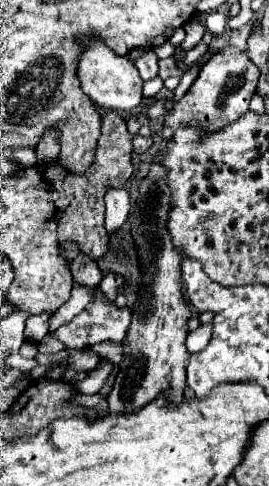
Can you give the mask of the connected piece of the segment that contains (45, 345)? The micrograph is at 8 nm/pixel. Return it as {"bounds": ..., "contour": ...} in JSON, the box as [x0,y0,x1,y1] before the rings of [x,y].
{"bounds":[38,335,66,353],"contour":[[[46,335],[46,337],[38,343],[38,351],[40,351],[40,353],[58,353],[58,351],[62,351],[62,349],[66,349],[64,343],[58,341],[54,335]]]}

